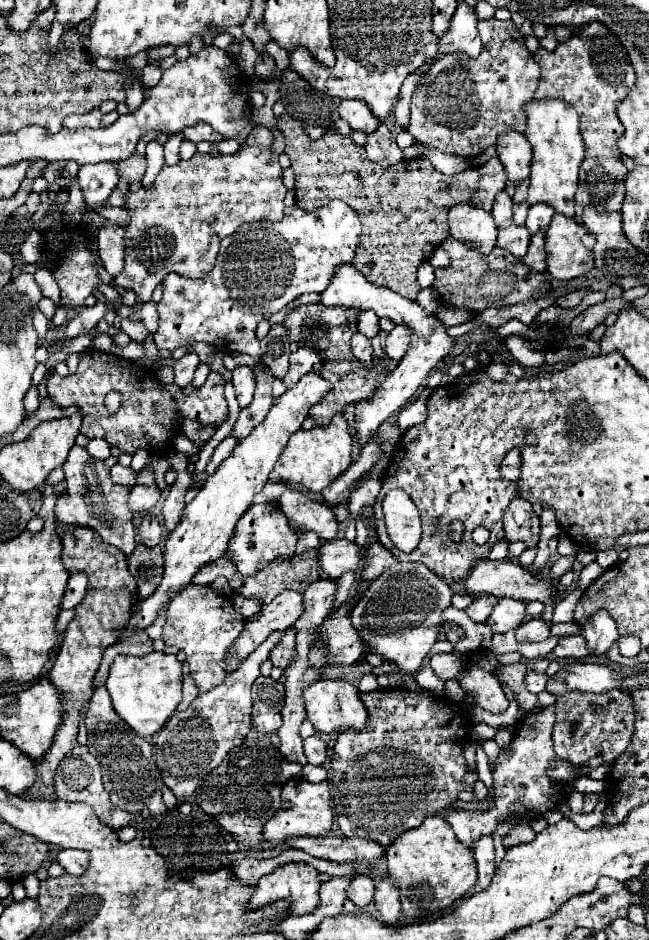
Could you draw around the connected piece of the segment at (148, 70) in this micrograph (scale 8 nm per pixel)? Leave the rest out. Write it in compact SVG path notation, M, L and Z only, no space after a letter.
M152 63L152 65L146 65L144 67L144 71L142 71L142 87L146 87L146 89L152 89L158 81L160 81L160 75L162 75L162 69L156 65L156 63Z

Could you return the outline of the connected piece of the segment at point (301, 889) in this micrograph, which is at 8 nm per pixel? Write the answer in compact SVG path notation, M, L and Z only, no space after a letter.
M286 863L282 867L276 867L272 873L260 877L260 881L254 887L254 895L248 901L248 909L256 911L256 909L262 909L266 905L272 905L272 903L284 899L290 903L290 907L286 909L284 915L278 917L280 921L290 917L290 915L302 915L302 913L314 911L314 907L318 905L318 887L320 887L318 871L312 865L308 865L308 863Z

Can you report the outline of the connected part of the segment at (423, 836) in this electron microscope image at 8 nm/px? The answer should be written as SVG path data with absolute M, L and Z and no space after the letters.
M438 815L424 819L416 829L402 833L388 849L388 879L398 885L402 913L406 917L428 917L448 909L476 885L474 853L456 839L452 827Z

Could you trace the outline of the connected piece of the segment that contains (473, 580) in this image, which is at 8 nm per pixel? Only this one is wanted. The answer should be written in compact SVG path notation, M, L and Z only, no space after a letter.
M476 559L470 573L460 581L460 585L464 587L466 593L470 595L494 595L494 597L512 597L512 599L520 599L520 601L542 601L546 605L544 609L544 621L550 625L550 615L552 615L552 601L554 601L554 591L552 591L552 583L546 579L540 579L536 575L532 575L528 569L520 567L518 561L490 561L490 559Z

